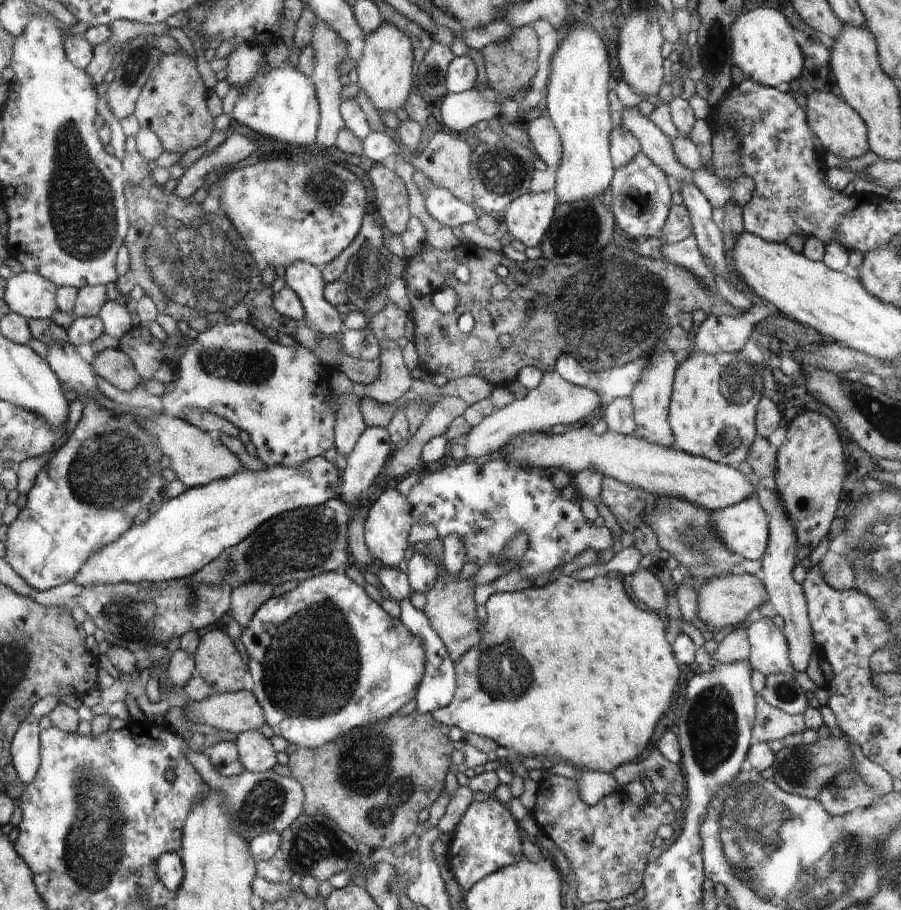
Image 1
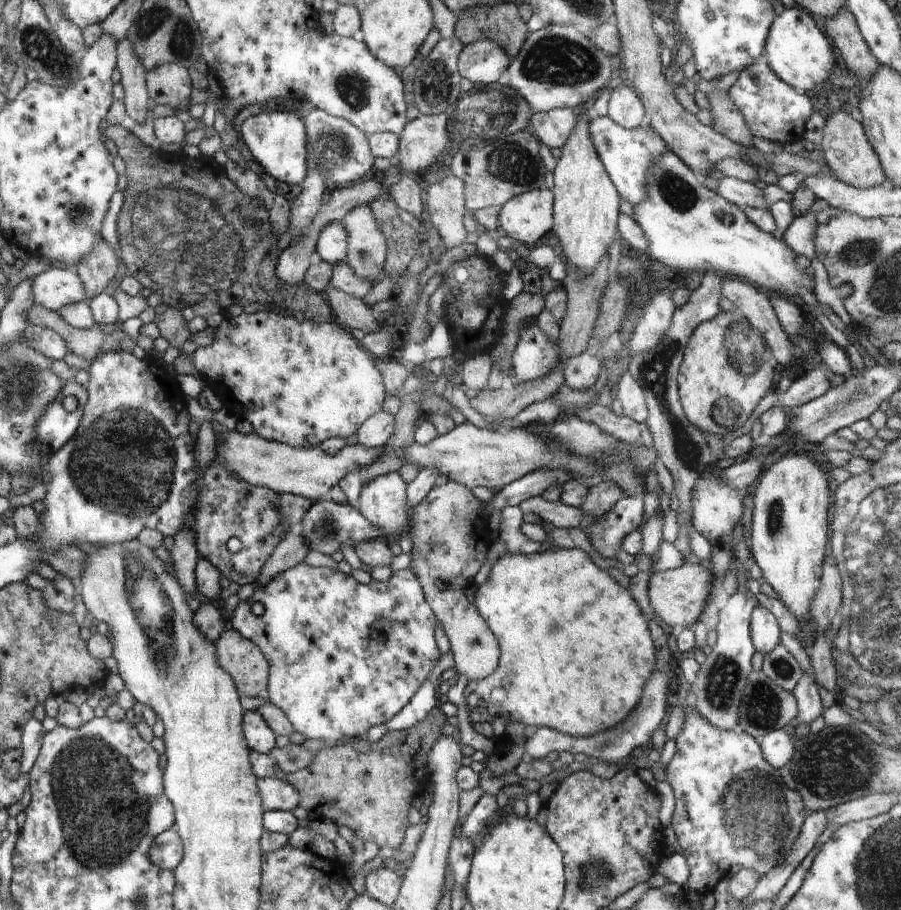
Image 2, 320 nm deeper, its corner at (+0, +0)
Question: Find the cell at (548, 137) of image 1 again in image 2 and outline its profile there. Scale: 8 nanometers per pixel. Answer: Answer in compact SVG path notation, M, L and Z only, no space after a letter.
M567 108L553 109L546 113L534 112L530 128L546 147L562 149L572 134L578 118L574 110Z

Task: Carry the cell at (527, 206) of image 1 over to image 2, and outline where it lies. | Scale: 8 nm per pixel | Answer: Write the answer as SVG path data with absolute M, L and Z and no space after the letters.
M541 188L530 190L506 202L499 213L499 227L501 232L514 240L524 243L525 246L538 242L552 230L552 192Z

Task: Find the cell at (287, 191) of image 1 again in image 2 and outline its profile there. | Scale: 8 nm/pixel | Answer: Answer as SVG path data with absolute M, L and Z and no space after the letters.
M330 222L320 230L315 251L322 260L338 266L348 257L349 235L342 222Z

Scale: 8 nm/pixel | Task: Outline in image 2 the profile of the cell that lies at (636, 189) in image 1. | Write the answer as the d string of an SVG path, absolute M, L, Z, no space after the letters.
M597 117L590 120L589 132L592 135L594 147L597 148L597 154L604 164L609 178L614 182L614 187L618 188L621 196L629 201L632 207L636 207L647 196L645 178L649 166L668 147L662 138L646 124L638 129L626 129L614 123L609 117Z

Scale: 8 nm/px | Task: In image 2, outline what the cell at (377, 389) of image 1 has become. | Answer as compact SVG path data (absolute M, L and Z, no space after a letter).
M330 287L326 289L324 295L332 308L334 318L342 322L347 329L358 329L364 334L372 334L372 332L378 332L381 329L378 318L362 299Z

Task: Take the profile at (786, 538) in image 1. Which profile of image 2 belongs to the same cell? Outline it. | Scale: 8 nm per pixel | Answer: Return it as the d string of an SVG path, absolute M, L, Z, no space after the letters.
M804 671L792 695L796 698L798 704L798 716L796 716L795 720L796 725L811 725L825 710L822 707L816 680Z

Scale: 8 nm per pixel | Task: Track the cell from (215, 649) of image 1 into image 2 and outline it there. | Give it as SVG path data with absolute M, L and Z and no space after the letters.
M224 630L216 642L218 666L233 678L240 694L262 696L268 691L269 662L257 646L233 630Z

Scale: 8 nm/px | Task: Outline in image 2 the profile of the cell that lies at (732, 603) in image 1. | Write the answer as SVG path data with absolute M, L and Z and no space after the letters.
M684 563L675 570L653 573L649 580L648 596L650 605L657 616L671 628L685 629L701 620L702 613L706 610L706 602L709 599L712 588L713 576L708 568L702 568L702 564Z

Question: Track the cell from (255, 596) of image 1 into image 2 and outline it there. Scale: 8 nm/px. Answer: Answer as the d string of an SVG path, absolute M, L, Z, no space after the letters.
M291 531L286 533L281 541L281 545L274 550L273 554L270 554L268 562L260 570L258 579L254 583L256 588L264 588L272 578L303 562L308 553L308 546L300 538L300 535L294 534Z

